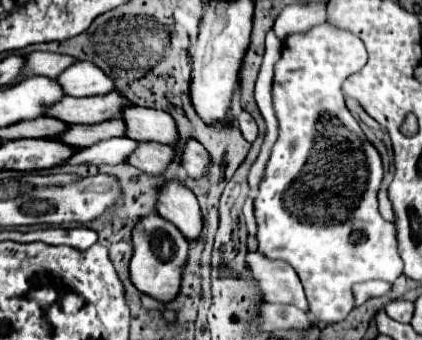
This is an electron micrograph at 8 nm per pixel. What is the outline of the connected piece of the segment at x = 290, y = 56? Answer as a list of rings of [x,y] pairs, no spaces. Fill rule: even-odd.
[[[324,22],[320,26],[314,26],[308,32],[288,36],[284,40],[284,44],[282,44],[282,58],[274,66],[272,102],[274,102],[274,112],[276,112],[276,118],[278,118],[280,134],[278,134],[276,144],[272,146],[270,160],[268,160],[264,176],[262,176],[260,184],[258,184],[258,196],[254,198],[254,218],[256,218],[256,226],[258,226],[258,234],[256,234],[258,252],[264,254],[266,258],[272,258],[272,260],[284,260],[296,270],[296,274],[302,280],[302,286],[304,286],[304,292],[306,292],[306,298],[308,298],[308,304],[310,304],[312,318],[314,320],[324,320],[324,322],[342,322],[350,314],[350,310],[354,308],[354,296],[352,296],[352,290],[350,290],[352,284],[364,282],[364,280],[394,282],[398,278],[398,274],[402,274],[402,268],[404,268],[402,258],[398,254],[398,244],[396,244],[396,226],[392,222],[386,222],[378,212],[376,194],[378,194],[382,174],[384,174],[380,154],[374,148],[374,144],[364,136],[364,132],[360,128],[360,122],[346,108],[346,100],[344,100],[344,92],[342,92],[342,82],[350,74],[358,72],[364,66],[366,58],[368,56],[366,56],[364,42],[360,42],[360,38],[356,38],[356,34],[352,34],[348,30],[342,30],[342,28],[338,28],[338,26],[330,24],[330,22]]]

